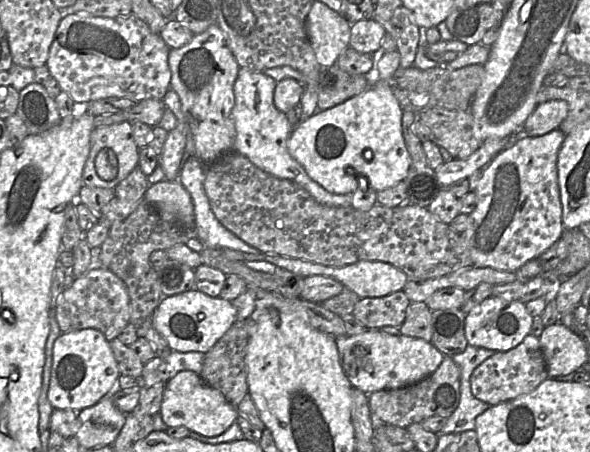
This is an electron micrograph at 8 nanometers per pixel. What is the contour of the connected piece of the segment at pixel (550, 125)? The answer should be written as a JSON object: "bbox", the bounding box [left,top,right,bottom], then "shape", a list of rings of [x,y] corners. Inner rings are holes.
{"bbox":[523,100,568,136],"shape":[[[549,100],[538,104],[527,118],[523,129],[527,136],[542,136],[555,129],[568,115],[568,103],[564,100]]]}

